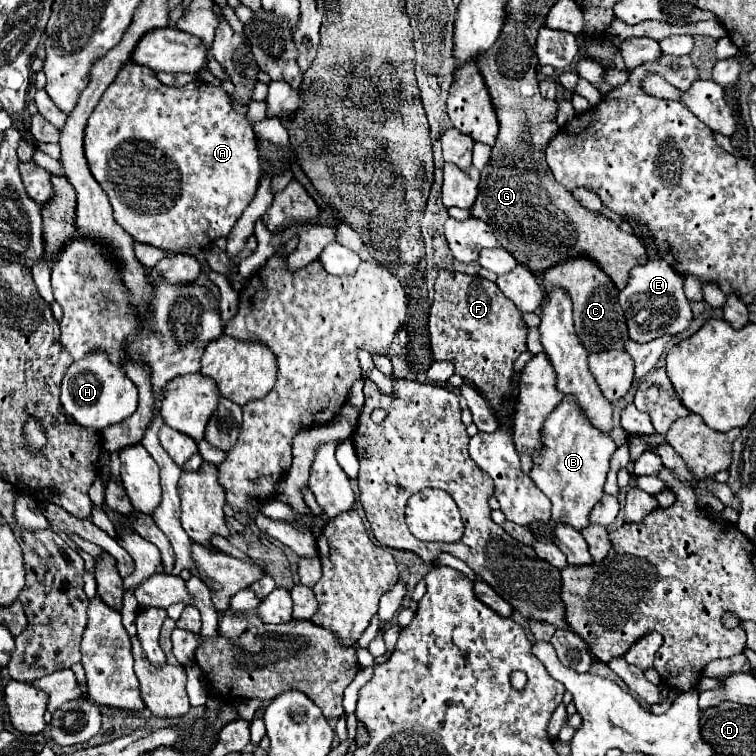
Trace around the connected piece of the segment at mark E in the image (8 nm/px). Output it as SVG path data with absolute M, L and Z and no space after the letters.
M651 258L647 264L637 266L629 274L627 286L619 292L619 304L625 312L629 338L645 344L665 334L675 336L691 324L691 306L683 294L683 278L659 258Z

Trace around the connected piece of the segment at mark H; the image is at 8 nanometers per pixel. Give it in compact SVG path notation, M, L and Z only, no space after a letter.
M93 350L67 368L61 382L61 404L77 424L101 432L103 428L129 418L137 410L137 392L121 366L113 364L105 352Z

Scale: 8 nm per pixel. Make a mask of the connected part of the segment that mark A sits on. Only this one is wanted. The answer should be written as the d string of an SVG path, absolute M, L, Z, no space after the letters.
M129 62L127 66L123 66L123 70L115 78L115 82L103 92L99 104L91 112L91 116L87 120L87 126L85 126L83 150L85 150L87 164L89 164L89 170L91 170L93 178L99 182L99 186L109 196L109 202L113 206L115 222L125 232L129 232L137 242L151 244L151 246L165 248L165 250L183 250L187 246L207 248L217 238L227 238L233 224L243 214L243 208L247 208L247 204L253 200L253 196L257 192L257 184L259 184L259 174L261 174L255 132L253 132L251 124L245 120L245 116L241 116L233 110L231 98L229 98L227 92L223 92L219 86L213 86L213 84L207 84L207 82L197 82L197 80L189 82L185 86L179 86L179 88L171 88L171 86L159 84L159 80L157 80L157 76L151 68L139 66L135 62Z

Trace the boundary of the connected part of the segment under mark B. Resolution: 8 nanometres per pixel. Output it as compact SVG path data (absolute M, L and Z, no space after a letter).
M563 400L557 410L545 418L541 428L541 442L541 450L533 458L529 476L533 484L551 500L551 520L581 532L589 526L591 508L603 496L605 476L617 446L609 436L595 432L595 428L583 420L583 412L579 412L571 400Z

